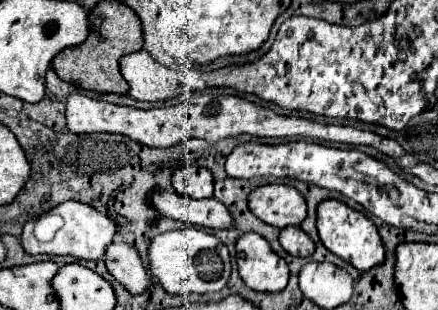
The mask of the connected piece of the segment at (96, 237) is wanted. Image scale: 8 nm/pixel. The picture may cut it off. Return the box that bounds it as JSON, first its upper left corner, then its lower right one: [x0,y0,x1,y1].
[20,200,116,260]

